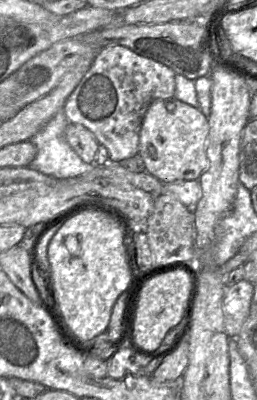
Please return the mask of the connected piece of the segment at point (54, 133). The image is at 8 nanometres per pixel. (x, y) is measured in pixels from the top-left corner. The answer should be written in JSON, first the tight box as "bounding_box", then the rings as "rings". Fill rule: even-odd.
{"bounding_box":[28,110,94,179],"rings":[[[64,110],[56,115],[31,139],[37,149],[28,167],[57,179],[74,178],[92,171],[94,163],[84,162],[67,143],[65,129],[69,121]]]}

